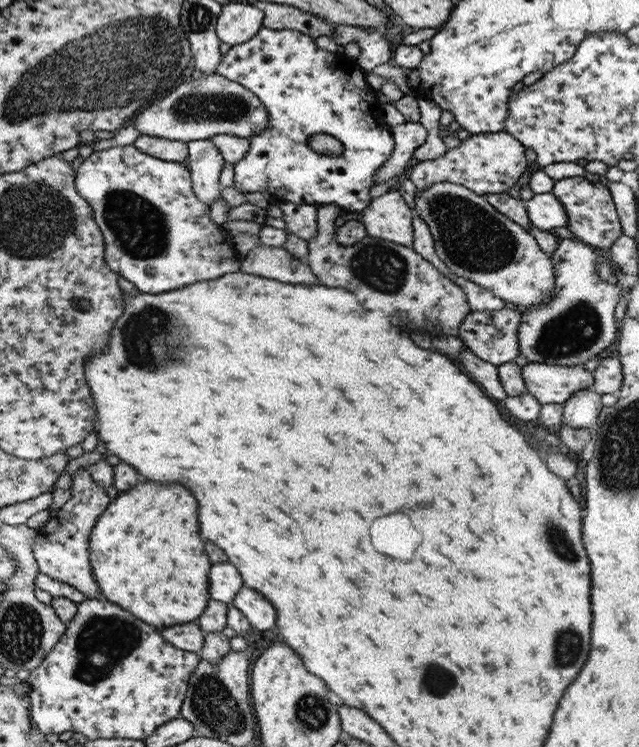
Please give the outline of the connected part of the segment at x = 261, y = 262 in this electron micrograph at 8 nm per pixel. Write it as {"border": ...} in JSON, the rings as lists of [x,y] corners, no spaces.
{"border":[[[257,248],[241,258],[240,272],[258,275],[286,284],[318,285],[308,262],[290,257],[284,248]]]}

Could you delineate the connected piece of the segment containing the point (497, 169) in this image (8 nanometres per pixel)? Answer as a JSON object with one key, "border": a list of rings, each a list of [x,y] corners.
{"border":[[[501,131],[470,134],[469,138],[460,142],[460,146],[448,148],[444,156],[411,163],[408,176],[416,185],[416,192],[426,191],[431,185],[437,183],[451,183],[485,196],[486,194],[508,193],[526,172],[533,175],[542,168],[542,165],[530,164],[526,160],[525,147],[515,139],[515,136]]]}

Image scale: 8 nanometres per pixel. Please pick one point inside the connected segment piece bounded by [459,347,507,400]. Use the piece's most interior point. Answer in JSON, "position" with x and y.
{"position":[485,374]}

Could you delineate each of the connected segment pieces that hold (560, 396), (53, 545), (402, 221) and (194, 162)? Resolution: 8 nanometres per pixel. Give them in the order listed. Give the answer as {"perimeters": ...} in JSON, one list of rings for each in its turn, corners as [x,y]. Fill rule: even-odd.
{"perimeters":[[[[528,363],[521,368],[527,393],[543,404],[564,404],[570,396],[591,389],[594,375],[583,365]]],[[[81,467],[72,476],[71,490],[71,498],[58,511],[52,513],[45,525],[39,529],[37,542],[34,542],[37,564],[42,573],[74,586],[88,599],[104,600],[93,575],[89,539],[92,538],[94,524],[98,517],[112,501],[105,488],[93,480],[92,473],[86,467]]],[[[388,191],[372,199],[372,203],[362,209],[359,220],[370,236],[413,247],[412,210],[398,191]]],[[[208,139],[189,141],[187,148],[194,193],[210,205],[222,190],[219,179],[224,167],[224,157]]]]}

